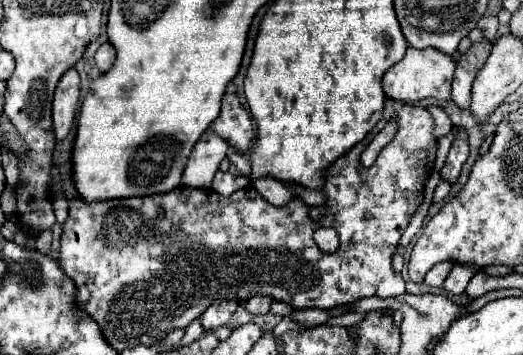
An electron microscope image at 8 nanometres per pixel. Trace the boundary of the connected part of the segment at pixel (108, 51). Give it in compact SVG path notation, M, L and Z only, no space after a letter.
M102 44L98 50L96 50L96 56L94 56L94 64L100 72L108 72L110 66L114 64L114 58L116 58L116 52L114 52L114 46L112 44Z

